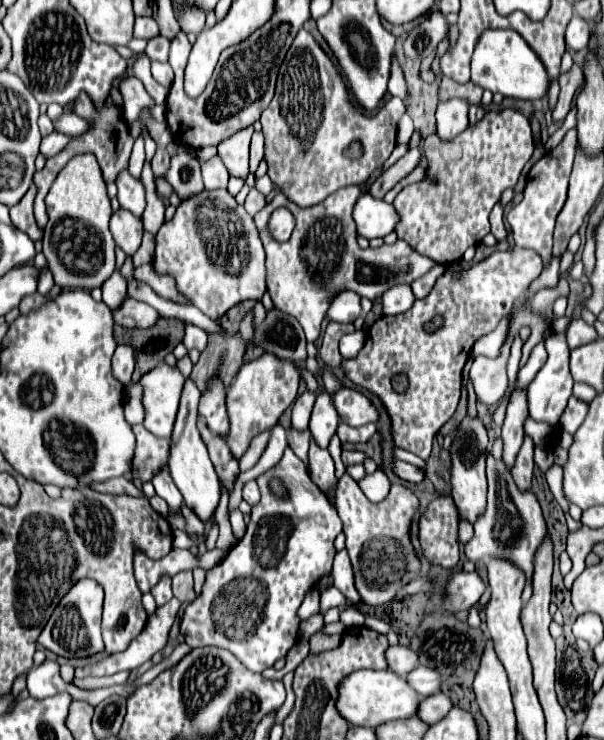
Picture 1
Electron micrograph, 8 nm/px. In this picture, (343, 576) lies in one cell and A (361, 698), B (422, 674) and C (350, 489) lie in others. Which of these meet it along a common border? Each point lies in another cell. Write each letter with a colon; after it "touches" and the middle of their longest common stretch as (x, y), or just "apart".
A: apart
B: apart
C: touches (353, 574)

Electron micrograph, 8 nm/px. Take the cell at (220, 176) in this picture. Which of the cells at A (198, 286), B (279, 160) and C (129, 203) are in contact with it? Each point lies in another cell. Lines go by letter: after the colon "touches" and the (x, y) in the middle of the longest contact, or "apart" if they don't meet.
A: touches (215, 189)
B: apart
C: apart

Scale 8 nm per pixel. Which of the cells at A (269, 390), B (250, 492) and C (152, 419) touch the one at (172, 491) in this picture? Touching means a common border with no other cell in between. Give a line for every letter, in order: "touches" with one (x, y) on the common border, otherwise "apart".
A: apart
B: apart
C: apart

